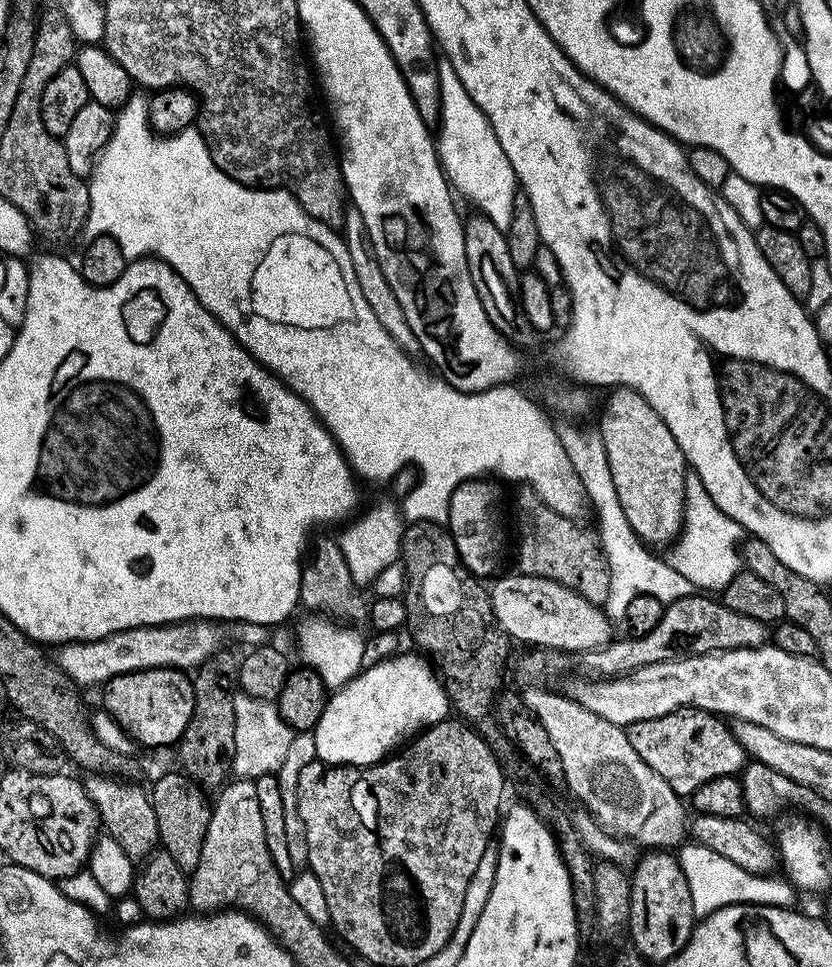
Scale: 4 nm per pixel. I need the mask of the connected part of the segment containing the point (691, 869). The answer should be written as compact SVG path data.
M685 843L679 849L678 859L690 886L690 902L694 902L697 917L703 918L731 904L773 904L779 908L790 908L797 903L797 893L787 879L755 876L742 870L742 866L734 866L730 858L722 858L722 854L714 854L714 850L701 844Z

